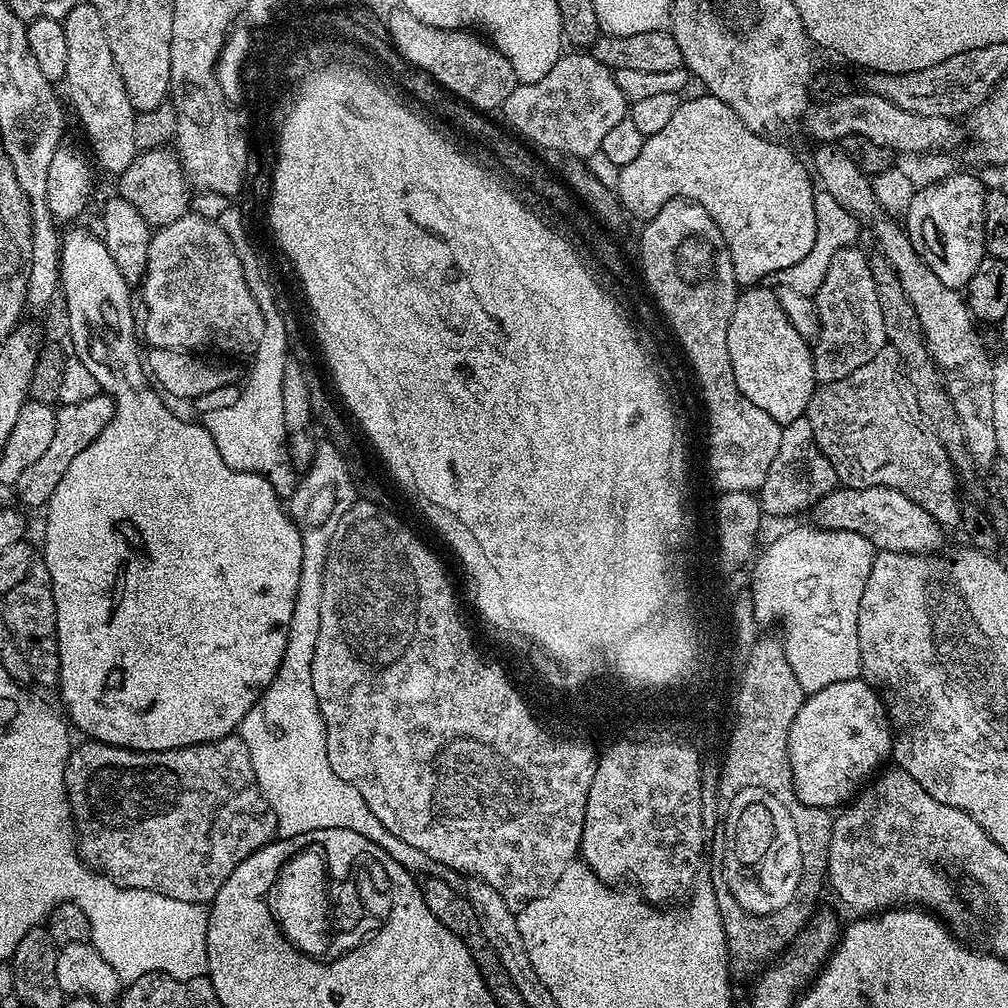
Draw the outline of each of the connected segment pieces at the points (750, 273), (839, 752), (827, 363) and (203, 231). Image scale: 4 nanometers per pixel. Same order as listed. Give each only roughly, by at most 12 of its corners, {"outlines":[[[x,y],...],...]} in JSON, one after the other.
{"outlines":[[[716,96],[681,99],[614,191],[704,207],[737,285],[814,246],[809,165]],[[863,678],[811,693],[788,757],[806,806],[847,805],[891,754]],[[837,251],[814,297],[819,383],[887,345],[871,261]],[[219,223],[151,233],[148,348],[251,353],[262,310]]]}

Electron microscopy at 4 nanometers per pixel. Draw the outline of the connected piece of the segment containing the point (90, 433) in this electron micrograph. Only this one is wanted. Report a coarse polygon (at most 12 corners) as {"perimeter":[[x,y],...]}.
{"perimeter":[[97,394],[57,411],[54,439],[14,485],[43,509],[66,466],[102,434],[116,409]]}

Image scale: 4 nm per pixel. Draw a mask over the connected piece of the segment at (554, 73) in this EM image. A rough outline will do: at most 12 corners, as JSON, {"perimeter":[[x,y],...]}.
{"perimeter":[[584,50],[517,83],[503,123],[587,158],[629,112],[613,69]]}

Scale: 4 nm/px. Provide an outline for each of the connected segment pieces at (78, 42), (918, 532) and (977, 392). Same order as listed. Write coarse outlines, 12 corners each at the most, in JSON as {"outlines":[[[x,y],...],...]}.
{"outlines":[[[91,2],[62,23],[72,108],[95,163],[138,153],[137,110]],[[837,486],[811,523],[876,550],[936,550],[945,529],[902,490]],[[895,219],[872,224],[954,402],[977,469],[991,469],[994,362],[967,299]]]}

